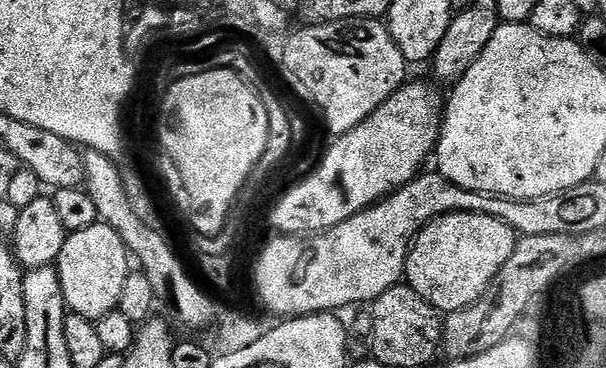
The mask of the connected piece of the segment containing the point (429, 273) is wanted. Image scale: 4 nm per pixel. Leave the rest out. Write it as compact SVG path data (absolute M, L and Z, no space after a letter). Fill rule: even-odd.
M452 211L448 215L441 215L438 219L430 220L426 228L414 238L414 245L410 248L410 256L406 262L405 282L435 311L463 311L472 307L495 286L495 280L508 264L518 240L516 232L496 217L471 211Z

